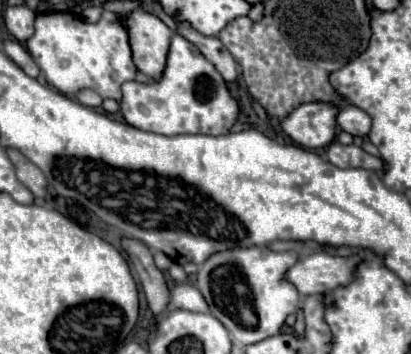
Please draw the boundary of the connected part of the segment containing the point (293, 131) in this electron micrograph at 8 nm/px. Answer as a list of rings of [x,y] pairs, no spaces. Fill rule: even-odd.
[[[324,101],[302,103],[288,117],[280,119],[280,131],[298,147],[328,147],[336,137],[336,115],[340,109],[340,105]]]

